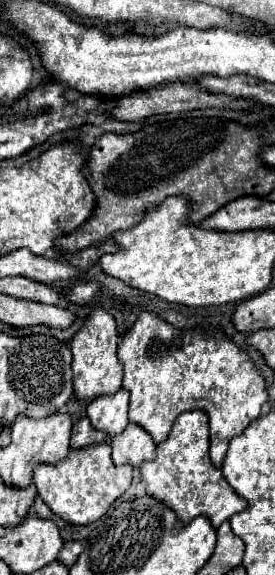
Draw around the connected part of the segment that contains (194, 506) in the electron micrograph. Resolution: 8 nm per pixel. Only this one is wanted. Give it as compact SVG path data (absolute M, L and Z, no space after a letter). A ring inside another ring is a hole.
M185 411L177 417L169 437L157 445L157 457L149 463L141 465L141 479L147 485L147 495L165 503L181 523L189 523L195 517L203 515L211 521L211 525L217 529L223 521L227 521L231 515L247 509L247 503L227 485L221 469L215 469L209 459L209 421L203 411Z

